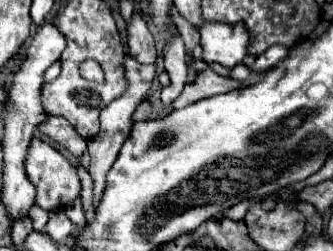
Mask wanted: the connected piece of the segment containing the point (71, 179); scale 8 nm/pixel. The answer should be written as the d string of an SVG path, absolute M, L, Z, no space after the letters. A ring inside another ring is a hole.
M33 138L29 146L29 154L25 160L25 172L29 174L29 180L37 186L37 206L45 210L63 210L65 206L69 206L69 202L81 196L81 182L77 176L77 168L69 164L69 160L63 154L59 154L53 146L37 138Z

